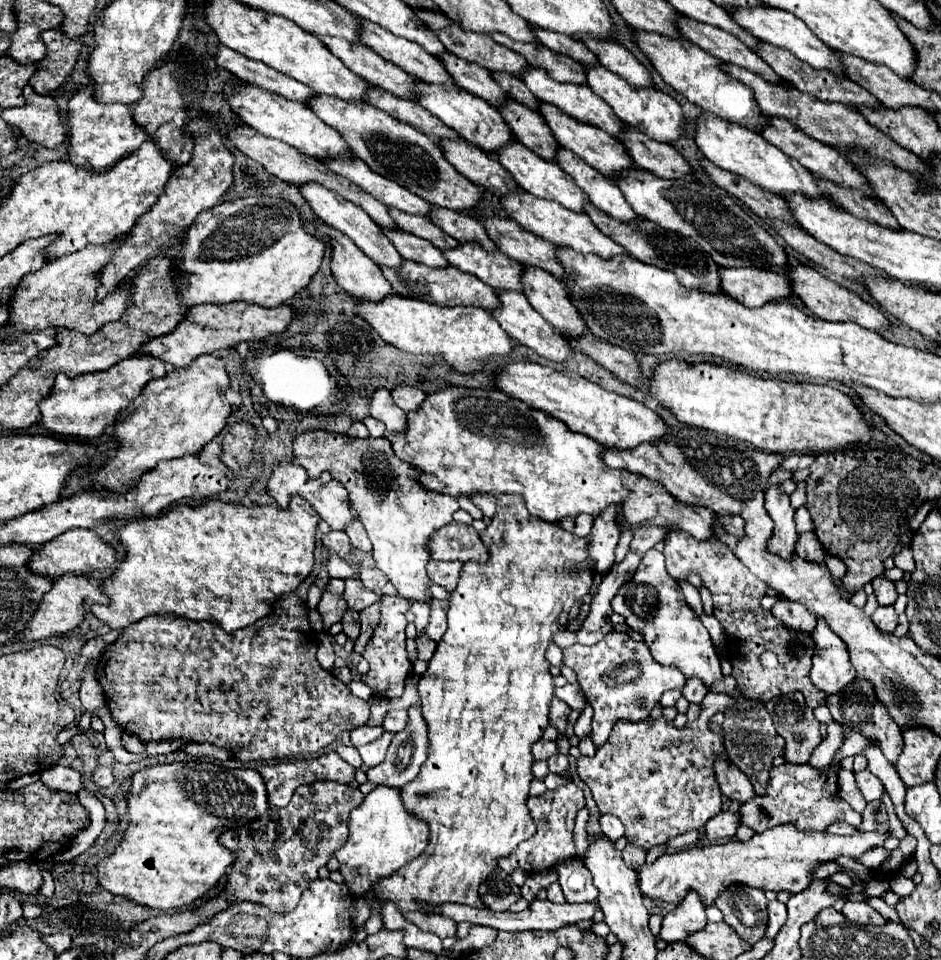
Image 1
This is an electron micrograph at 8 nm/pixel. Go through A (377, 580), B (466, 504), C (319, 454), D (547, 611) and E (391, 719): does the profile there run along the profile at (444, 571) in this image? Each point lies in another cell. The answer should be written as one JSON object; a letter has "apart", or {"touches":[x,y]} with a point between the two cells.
{"A":"apart","B":"apart","C":{"touches":[427,571]},"D":{"touches":[458,579]},"E":"apart"}

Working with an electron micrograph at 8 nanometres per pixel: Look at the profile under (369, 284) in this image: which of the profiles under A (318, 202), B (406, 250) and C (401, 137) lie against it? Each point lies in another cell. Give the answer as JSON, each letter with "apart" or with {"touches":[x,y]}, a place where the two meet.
{"A":{"touches":[353,243]},"B":"apart","C":"apart"}

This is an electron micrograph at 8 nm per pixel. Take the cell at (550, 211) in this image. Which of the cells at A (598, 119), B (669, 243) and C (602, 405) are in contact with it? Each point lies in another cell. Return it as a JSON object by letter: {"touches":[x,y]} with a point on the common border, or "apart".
{"A":"apart","B":{"touches":[604,233]},"C":"apart"}

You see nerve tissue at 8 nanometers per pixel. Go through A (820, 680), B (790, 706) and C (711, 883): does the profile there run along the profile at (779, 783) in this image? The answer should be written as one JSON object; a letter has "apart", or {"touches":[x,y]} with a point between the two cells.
{"A":"apart","B":{"touches":[797,763]},"C":{"touches":[790,824]}}

